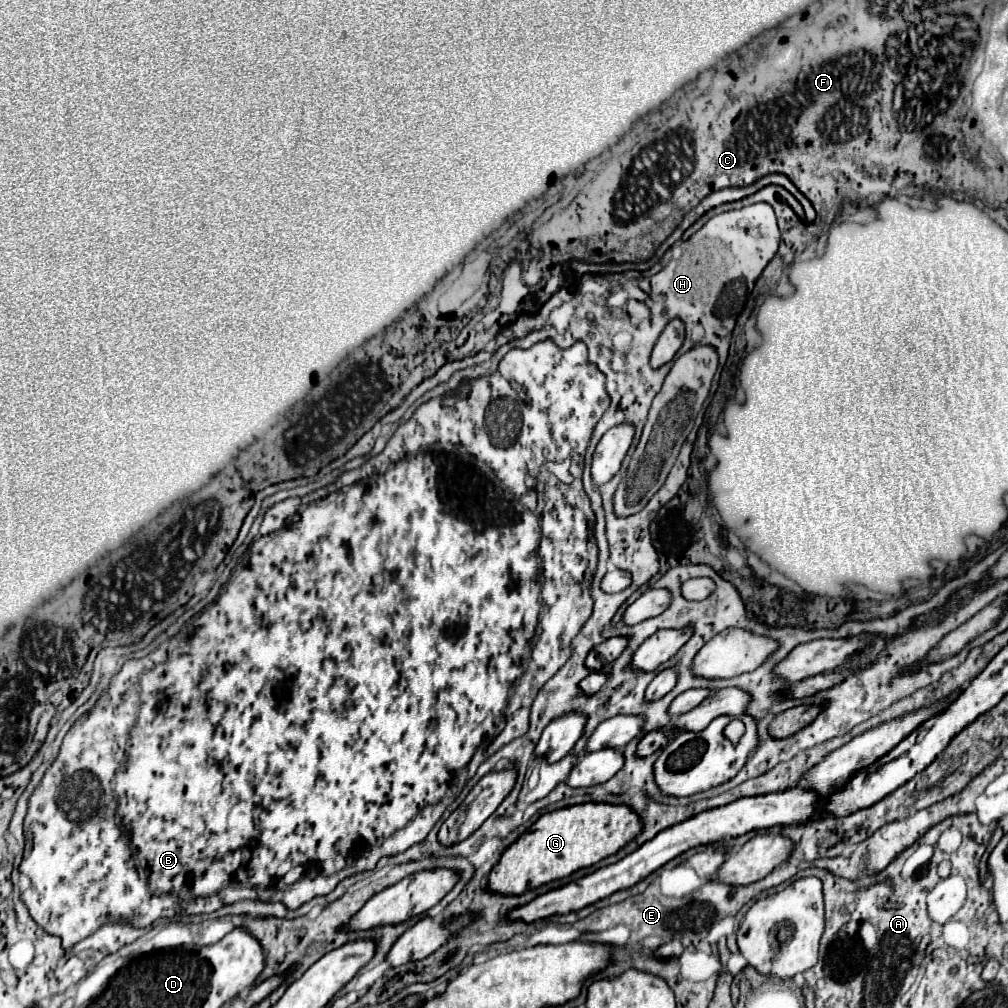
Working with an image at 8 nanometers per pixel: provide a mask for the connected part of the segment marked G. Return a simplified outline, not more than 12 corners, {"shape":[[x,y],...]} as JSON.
{"shape":[[576,804],[540,816],[490,870],[520,896],[628,844],[628,806]]}

